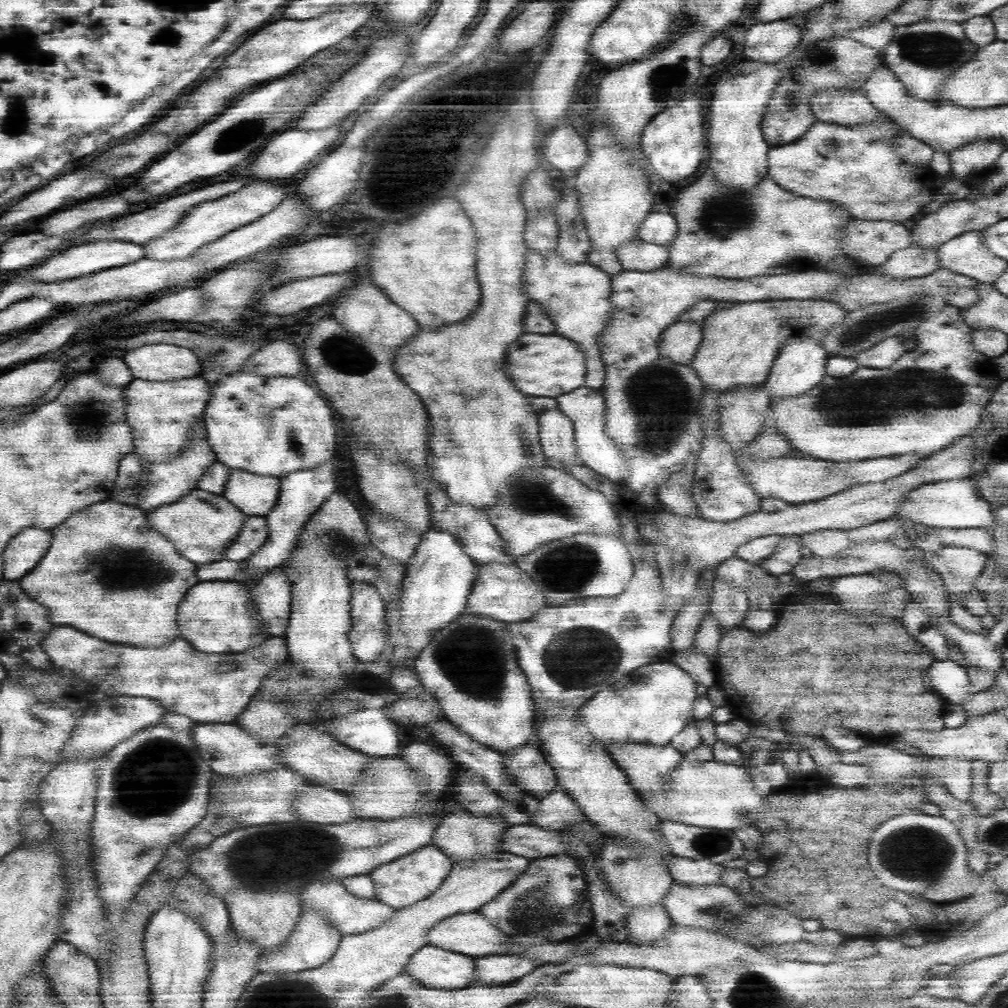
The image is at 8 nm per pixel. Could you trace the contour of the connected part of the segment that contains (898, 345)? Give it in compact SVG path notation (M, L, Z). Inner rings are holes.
M894 336L876 344L876 348L868 348L866 352L854 356L860 368L890 368L906 354L906 340L902 336Z

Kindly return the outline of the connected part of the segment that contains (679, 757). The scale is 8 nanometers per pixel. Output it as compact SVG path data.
M618 742L618 746L608 748L608 754L614 758L618 768L630 780L636 794L652 792L652 788L656 788L662 782L662 778L672 774L678 768L678 764L684 760L684 754L674 750L672 744L670 746L640 746L640 744L634 744L634 742L630 742L630 744Z

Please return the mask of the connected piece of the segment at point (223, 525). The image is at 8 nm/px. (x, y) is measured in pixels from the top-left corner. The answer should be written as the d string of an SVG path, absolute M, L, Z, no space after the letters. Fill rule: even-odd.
M196 488L174 504L166 504L146 512L146 520L148 520L148 528L166 536L174 544L180 556L196 564L206 564L206 562L222 560L222 556L218 554L222 554L226 546L236 536L240 536L248 516L236 504L228 502L222 494L216 496L214 492L202 492Z

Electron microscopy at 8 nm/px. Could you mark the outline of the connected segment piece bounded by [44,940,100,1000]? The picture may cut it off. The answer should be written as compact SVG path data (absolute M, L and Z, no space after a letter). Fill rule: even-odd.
M58 940L44 960L44 972L60 1000L72 1000L74 984L100 984L100 970L74 944Z

